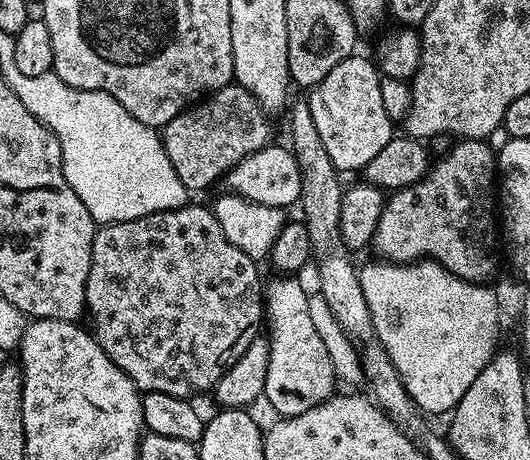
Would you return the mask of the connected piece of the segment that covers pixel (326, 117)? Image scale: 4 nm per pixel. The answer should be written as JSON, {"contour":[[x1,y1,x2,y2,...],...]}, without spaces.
{"contour":[[354,55,343,59,318,85,308,90,307,100,311,107,311,119,315,119,315,131,323,138,323,147,331,155,331,163,342,174,352,169,361,171,375,158,389,140,395,136,395,122,383,107,380,83,382,74,370,58]]}

